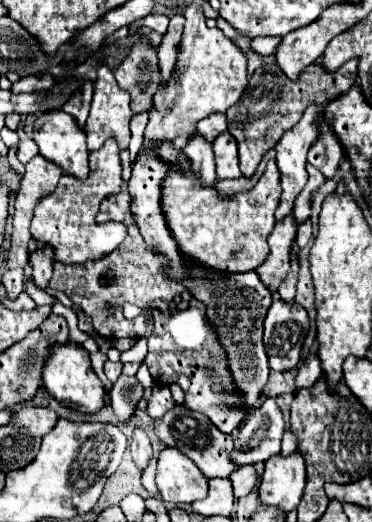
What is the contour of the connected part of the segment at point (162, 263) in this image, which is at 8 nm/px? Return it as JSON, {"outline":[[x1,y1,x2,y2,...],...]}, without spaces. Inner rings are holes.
{"outline":[[120,191,114,195,106,195,100,205,100,221,122,221,128,227,128,237,110,255,98,259,96,263,84,263,84,267,64,267,62,263,54,263,54,275,50,281,50,289,58,289,66,293,72,303,80,303,82,311,92,319,92,325,98,335,108,341,116,341,120,337,140,339,146,333,144,315,138,315,132,321,124,319,124,303,134,303,138,307,146,307,156,299,164,299,170,303,174,295,186,289,180,281,170,279,164,273,170,263,164,255,156,255,140,235,140,229,130,211,130,201,130,193]]}

